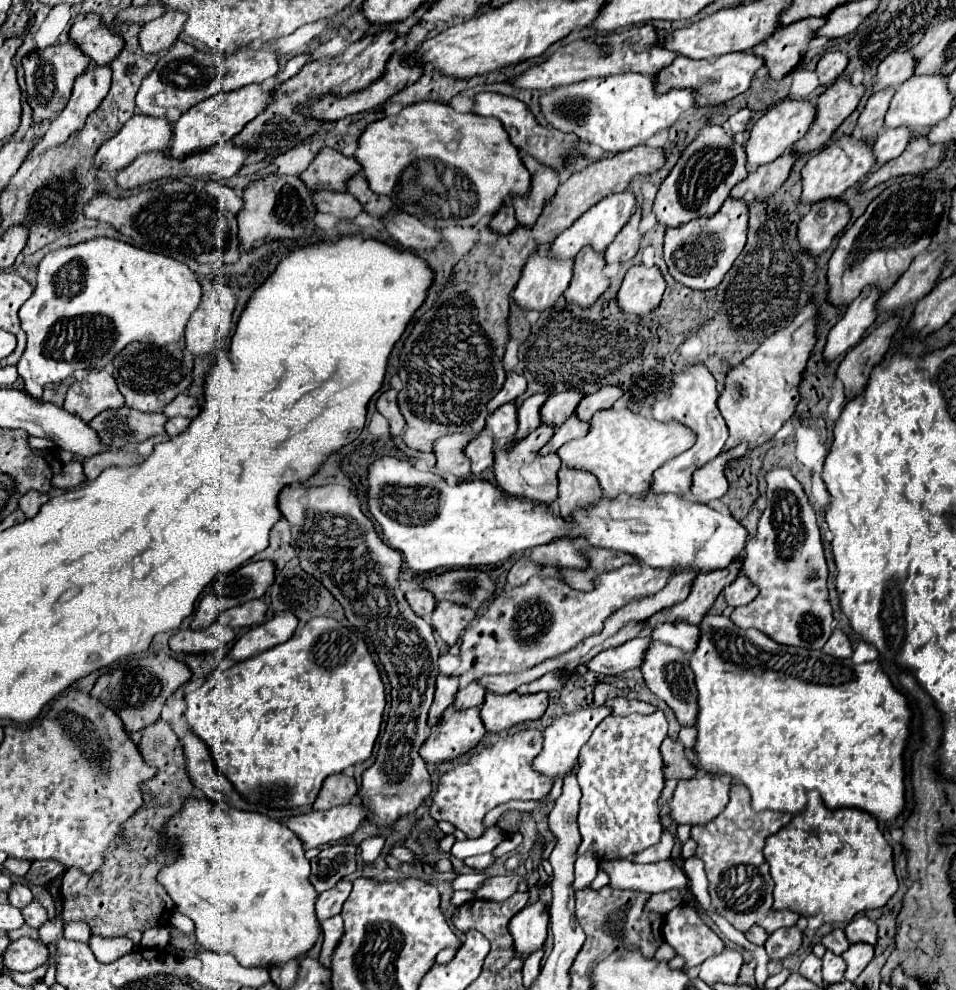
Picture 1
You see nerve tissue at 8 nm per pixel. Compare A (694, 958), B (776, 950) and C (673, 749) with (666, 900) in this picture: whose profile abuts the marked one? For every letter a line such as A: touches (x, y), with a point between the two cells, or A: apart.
A: touches (673, 908)
B: apart
C: apart

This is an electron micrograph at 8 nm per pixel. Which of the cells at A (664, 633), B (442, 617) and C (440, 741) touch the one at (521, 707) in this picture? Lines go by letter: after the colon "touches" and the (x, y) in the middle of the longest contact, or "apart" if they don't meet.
A: apart
B: apart
C: touches (482, 721)

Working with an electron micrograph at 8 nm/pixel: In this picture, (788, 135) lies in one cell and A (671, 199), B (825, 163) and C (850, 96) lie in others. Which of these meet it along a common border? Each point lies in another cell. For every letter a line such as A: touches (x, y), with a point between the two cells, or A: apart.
A: touches (746, 160)
B: apart
C: touches (808, 127)

